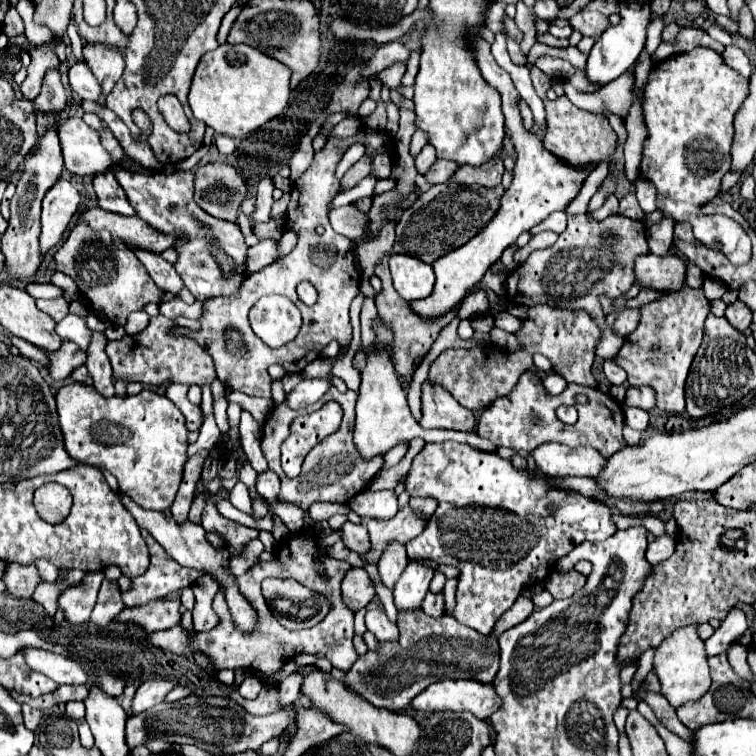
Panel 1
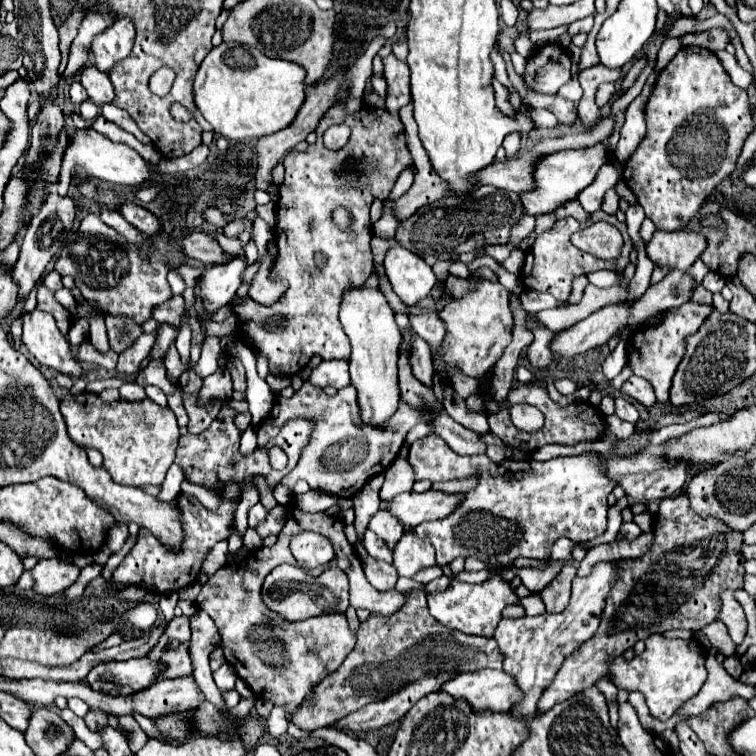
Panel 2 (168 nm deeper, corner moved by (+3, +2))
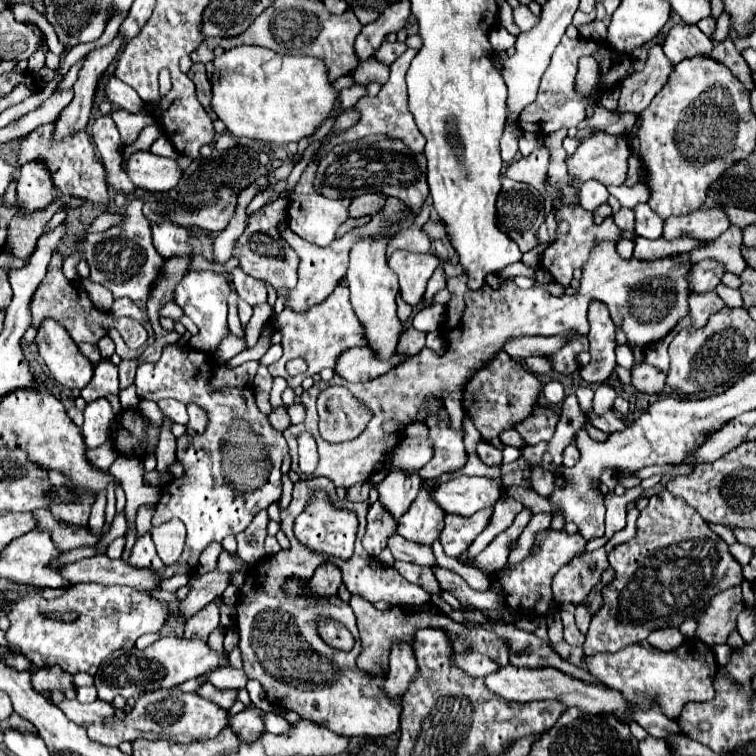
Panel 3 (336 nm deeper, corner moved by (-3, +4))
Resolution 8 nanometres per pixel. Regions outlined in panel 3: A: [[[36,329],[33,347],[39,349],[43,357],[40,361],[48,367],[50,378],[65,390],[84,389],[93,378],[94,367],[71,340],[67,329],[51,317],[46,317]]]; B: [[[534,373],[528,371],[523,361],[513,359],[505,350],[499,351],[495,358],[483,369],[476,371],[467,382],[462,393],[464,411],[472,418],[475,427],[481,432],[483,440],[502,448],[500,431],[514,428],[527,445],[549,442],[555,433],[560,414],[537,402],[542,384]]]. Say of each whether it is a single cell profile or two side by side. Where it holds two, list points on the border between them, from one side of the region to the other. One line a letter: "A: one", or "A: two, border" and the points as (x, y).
A: one
B: two, border (536, 401), (531, 407), (531, 412), (519, 420), (514, 427)

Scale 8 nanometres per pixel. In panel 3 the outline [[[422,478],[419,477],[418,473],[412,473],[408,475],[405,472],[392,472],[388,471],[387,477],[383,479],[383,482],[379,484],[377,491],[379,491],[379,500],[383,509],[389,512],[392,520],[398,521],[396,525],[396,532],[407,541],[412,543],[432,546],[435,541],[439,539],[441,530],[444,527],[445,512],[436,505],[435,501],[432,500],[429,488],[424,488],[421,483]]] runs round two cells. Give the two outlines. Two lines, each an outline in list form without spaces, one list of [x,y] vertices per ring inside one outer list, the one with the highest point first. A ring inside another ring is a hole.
[[[388,471],[387,477],[383,479],[383,482],[379,484],[377,491],[379,491],[379,500],[378,504],[380,504],[383,509],[389,512],[392,520],[399,521],[401,517],[404,517],[411,508],[413,502],[415,502],[415,498],[422,491],[422,478],[419,477],[418,473],[412,473],[412,475],[408,475],[405,472],[392,472]]]
[[[429,488],[415,498],[409,512],[401,517],[396,532],[412,543],[432,546],[444,527],[445,512],[432,500]]]

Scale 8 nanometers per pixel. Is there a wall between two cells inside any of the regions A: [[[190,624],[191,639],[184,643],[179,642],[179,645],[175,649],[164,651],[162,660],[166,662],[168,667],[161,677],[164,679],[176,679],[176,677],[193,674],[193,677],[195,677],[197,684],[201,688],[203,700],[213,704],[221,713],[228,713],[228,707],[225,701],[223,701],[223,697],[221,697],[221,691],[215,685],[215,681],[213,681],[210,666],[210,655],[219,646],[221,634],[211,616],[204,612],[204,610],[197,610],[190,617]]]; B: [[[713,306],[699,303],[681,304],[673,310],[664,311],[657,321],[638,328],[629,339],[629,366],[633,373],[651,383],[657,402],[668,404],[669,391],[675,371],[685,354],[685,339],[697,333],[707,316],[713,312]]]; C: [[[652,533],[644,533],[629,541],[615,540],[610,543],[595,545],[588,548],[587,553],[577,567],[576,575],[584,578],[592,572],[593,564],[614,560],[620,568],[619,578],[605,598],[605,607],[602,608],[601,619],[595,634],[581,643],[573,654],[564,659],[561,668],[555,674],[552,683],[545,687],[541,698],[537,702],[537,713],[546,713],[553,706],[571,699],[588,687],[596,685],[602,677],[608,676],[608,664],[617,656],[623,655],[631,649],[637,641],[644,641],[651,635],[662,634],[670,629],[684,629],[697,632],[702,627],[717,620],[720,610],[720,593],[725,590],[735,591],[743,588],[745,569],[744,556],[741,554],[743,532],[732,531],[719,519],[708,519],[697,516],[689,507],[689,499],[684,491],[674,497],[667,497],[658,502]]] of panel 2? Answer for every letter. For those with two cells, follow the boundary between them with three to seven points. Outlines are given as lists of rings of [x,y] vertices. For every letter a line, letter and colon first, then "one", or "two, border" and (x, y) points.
A: two, border (190, 639), (189, 654), (193, 664), (192, 673)
B: one
C: two, border (652, 533), (650, 545), (641, 556), (620, 558), (617, 561)

